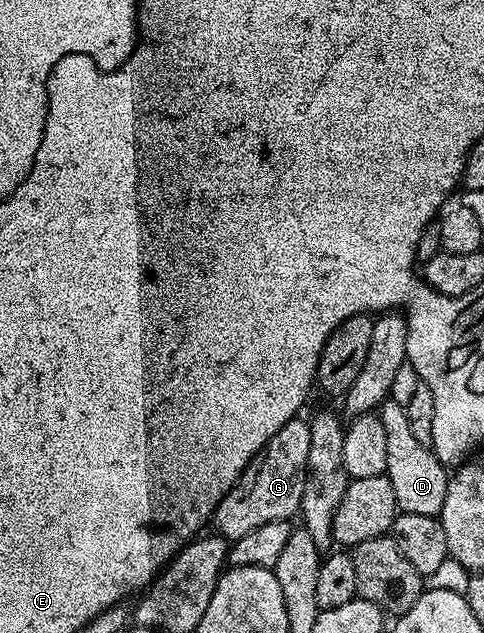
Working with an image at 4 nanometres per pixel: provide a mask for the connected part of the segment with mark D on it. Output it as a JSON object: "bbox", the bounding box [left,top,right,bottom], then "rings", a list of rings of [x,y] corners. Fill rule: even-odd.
{"bbox":[378,398,449,516],"rings":[[[388,398],[378,408],[381,425],[385,425],[385,457],[387,458],[387,480],[393,485],[395,506],[402,513],[425,513],[438,516],[445,505],[445,493],[449,478],[448,468],[438,459],[428,444],[413,437],[406,407]]]}

